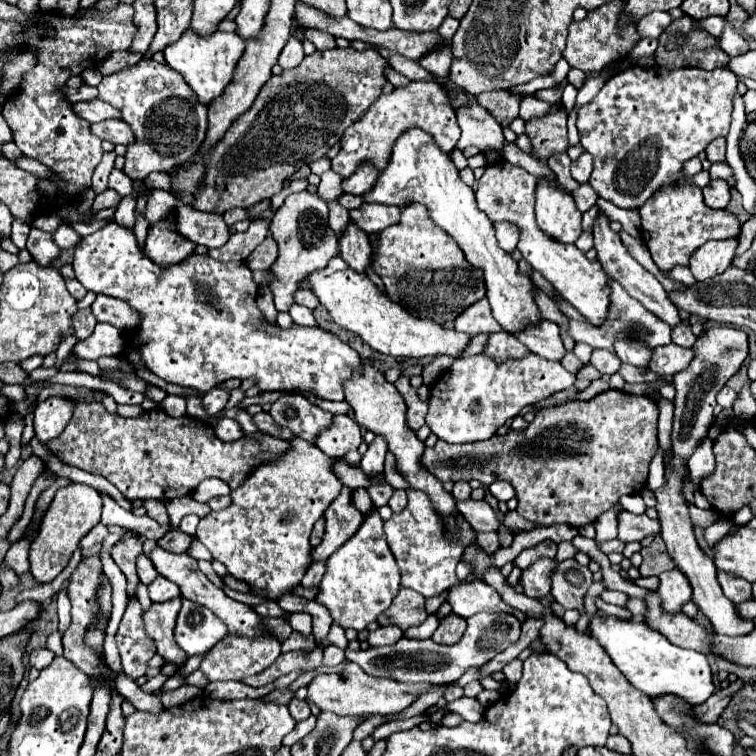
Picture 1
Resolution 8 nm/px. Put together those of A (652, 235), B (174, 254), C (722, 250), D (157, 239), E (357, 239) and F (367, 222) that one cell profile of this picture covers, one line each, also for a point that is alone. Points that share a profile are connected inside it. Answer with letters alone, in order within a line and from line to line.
A
B D
C
E
F

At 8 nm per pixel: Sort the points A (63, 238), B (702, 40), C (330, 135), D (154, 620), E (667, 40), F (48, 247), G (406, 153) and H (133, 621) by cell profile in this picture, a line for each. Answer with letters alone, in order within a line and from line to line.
A
B E
C
D
F
G
H

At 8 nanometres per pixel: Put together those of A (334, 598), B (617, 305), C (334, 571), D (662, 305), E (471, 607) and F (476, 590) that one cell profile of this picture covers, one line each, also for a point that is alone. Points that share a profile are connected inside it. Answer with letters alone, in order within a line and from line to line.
A C
B
D
E F

